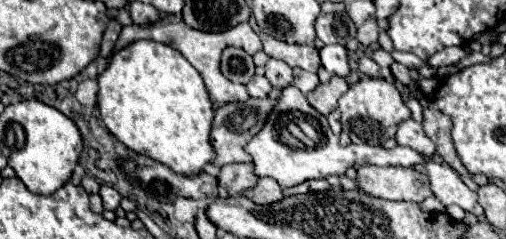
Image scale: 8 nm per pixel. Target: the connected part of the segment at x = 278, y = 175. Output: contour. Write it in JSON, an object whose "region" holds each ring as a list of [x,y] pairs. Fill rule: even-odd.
{"region":[[[288,86],[288,88],[282,90],[282,94],[280,94],[280,98],[276,100],[272,112],[268,114],[268,120],[266,120],[264,128],[246,144],[246,152],[252,156],[254,174],[256,174],[256,176],[270,176],[270,178],[274,178],[282,188],[296,186],[296,184],[300,184],[300,182],[304,182],[304,180],[308,180],[308,178],[326,178],[326,176],[330,175],[339,176],[345,174],[349,167],[353,167],[357,170],[362,164],[406,166],[406,168],[412,168],[412,166],[416,166],[416,164],[424,166],[424,164],[428,164],[428,162],[432,160],[432,158],[420,154],[418,150],[414,150],[414,148],[410,148],[410,146],[396,146],[396,148],[392,148],[392,150],[386,150],[386,148],[382,148],[382,146],[370,146],[370,144],[360,144],[360,146],[358,146],[358,144],[352,143],[350,146],[341,147],[339,137],[330,130],[327,118],[308,104],[308,100],[304,98],[304,94],[302,94],[296,86]],[[290,112],[300,112],[302,118],[304,118],[304,116],[312,118],[312,122],[316,122],[316,126],[314,126],[314,130],[312,130],[314,134],[312,134],[312,132],[308,132],[310,136],[304,134],[304,128],[300,128],[302,122],[298,122],[298,116],[294,116],[292,122],[290,122],[290,118],[288,118]]]}

